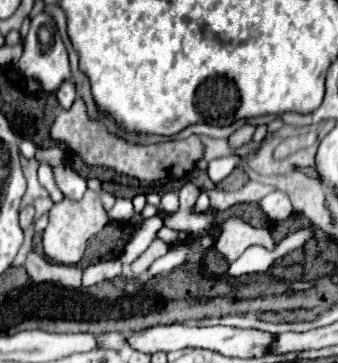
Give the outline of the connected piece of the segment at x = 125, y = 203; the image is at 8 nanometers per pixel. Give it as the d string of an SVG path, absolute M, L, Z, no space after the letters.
M118 198L116 204L114 204L114 208L108 212L110 220L128 220L132 216L134 216L132 204L130 204L130 200L124 200L124 198Z

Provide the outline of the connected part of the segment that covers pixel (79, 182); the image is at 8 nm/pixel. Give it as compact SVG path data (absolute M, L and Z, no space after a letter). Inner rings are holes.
M70 165L55 167L53 172L55 183L68 198L74 198L74 200L82 198L82 194L86 192L86 180L75 172ZM58 176L64 176L64 178L58 178Z

